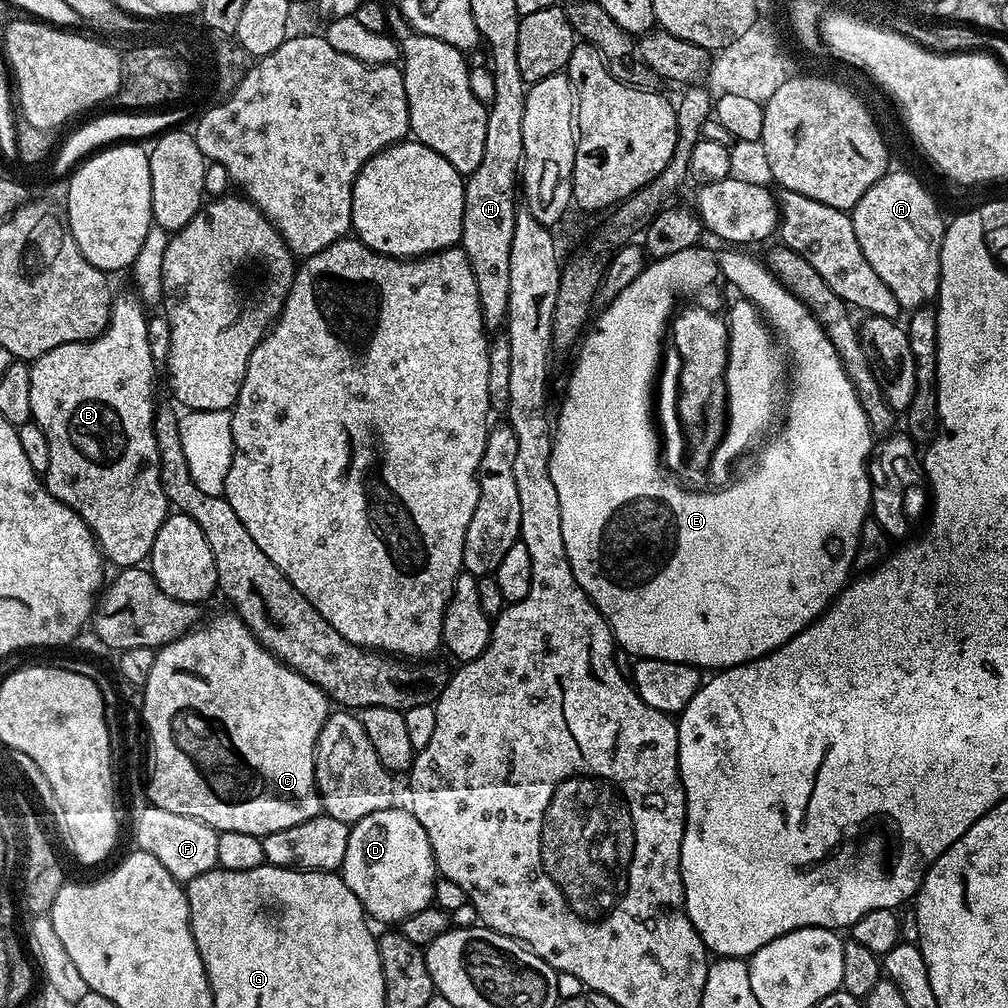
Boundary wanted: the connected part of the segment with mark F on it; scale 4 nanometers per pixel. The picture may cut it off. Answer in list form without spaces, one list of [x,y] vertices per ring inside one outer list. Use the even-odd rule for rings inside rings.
[[[148,804],[132,820],[132,836],[136,839],[135,847],[146,854],[154,854],[166,870],[175,880],[187,882],[198,878],[198,874],[206,874],[218,865],[218,838],[220,833],[215,828],[211,828],[206,822],[198,818],[186,818],[186,814],[174,814],[171,810],[158,810],[158,806]]]

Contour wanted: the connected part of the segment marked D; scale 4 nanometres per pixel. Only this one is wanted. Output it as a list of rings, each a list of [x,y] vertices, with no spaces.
[[[407,807],[374,810],[374,814],[366,814],[366,818],[351,825],[348,833],[350,842],[346,844],[342,875],[346,886],[354,890],[358,902],[362,902],[365,913],[373,921],[381,920],[384,926],[396,926],[410,918],[410,914],[418,914],[418,910],[426,910],[433,903],[432,895],[438,873],[434,854],[430,850],[430,838],[426,838],[422,822],[418,822],[418,818],[414,818],[414,814]]]

